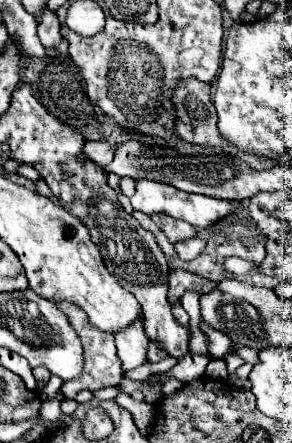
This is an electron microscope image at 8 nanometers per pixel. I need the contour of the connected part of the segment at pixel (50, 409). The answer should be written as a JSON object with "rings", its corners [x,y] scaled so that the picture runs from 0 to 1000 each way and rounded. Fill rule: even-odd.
{"rings":[[[205,885],[195,898],[144,910],[137,928],[140,946],[147,950],[188,950],[199,948],[209,937],[205,910],[219,901],[219,889]]]}

